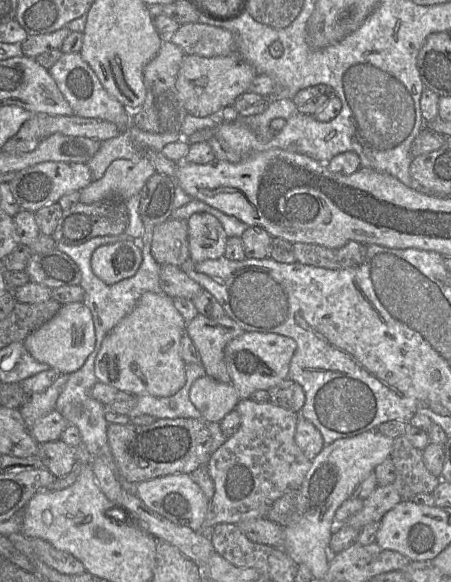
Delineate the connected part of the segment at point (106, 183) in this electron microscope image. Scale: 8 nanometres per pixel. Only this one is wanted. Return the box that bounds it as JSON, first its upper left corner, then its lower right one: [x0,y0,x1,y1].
[80,157,154,204]

